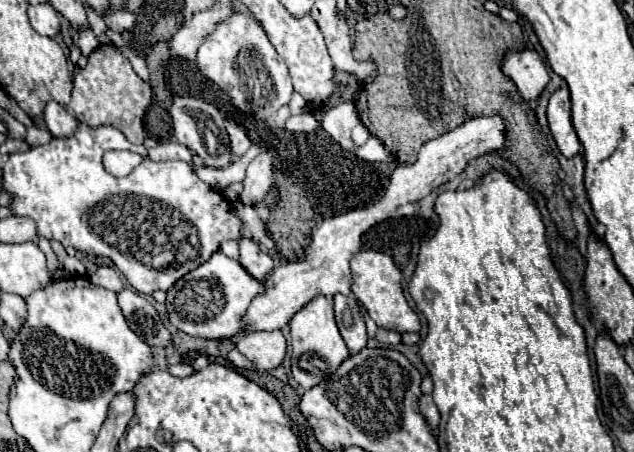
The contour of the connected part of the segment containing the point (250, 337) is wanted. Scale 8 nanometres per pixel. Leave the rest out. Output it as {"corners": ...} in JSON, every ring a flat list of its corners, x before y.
{"corners":[[280,329,252,331,240,335,236,347,248,361,254,363,258,371,272,371,286,357,286,339]]}

